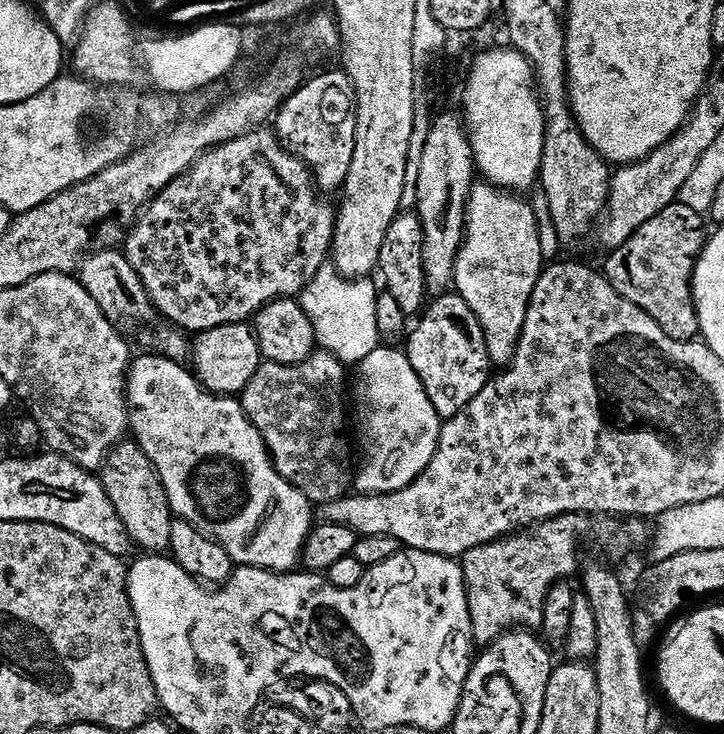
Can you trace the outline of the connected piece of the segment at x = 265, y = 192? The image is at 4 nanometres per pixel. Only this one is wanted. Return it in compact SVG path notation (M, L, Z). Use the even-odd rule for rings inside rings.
M264 130L243 133L225 144L219 144L217 148L211 148L199 160L195 160L191 168L186 169L174 182L170 182L170 186L166 186L166 190L162 190L159 196L140 213L122 245L124 255L128 257L130 266L134 266L138 278L142 278L157 313L161 317L165 316L168 319L165 321L171 322L185 333L195 334L214 330L223 324L243 324L251 321L256 313L261 312L271 300L299 297L306 285L314 278L314 274L318 274L320 267L329 261L332 235L336 229L337 209L333 205L331 208L323 200L325 197L321 195L314 183L312 170L303 160L288 158L284 169L276 173L276 168L268 156L285 155L286 149L271 131L268 131L269 133L262 131Z

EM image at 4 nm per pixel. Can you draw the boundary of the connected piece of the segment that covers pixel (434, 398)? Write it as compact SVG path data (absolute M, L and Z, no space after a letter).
M458 294L435 297L423 309L419 320L420 325L411 329L406 340L408 361L414 366L436 413L441 418L457 416L478 398L490 379L490 361L482 326L474 310Z

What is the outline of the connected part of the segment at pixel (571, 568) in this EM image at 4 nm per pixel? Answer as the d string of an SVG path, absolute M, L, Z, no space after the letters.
M569 514L555 516L552 520L541 520L530 528L502 536L500 539L474 546L462 558L464 581L468 587L468 605L472 619L472 638L477 645L491 646L496 639L503 636L506 630L536 630L543 622L543 604L546 602L547 592L560 581L567 581L581 567L580 543L584 535L591 530L592 524L587 515Z

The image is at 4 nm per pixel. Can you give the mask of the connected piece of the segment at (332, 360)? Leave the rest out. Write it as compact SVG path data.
M317 350L301 364L261 363L258 374L250 378L242 393L244 410L263 434L276 468L316 506L349 495L354 484L354 460L348 457L348 440L344 437L344 372L346 365L337 356Z

